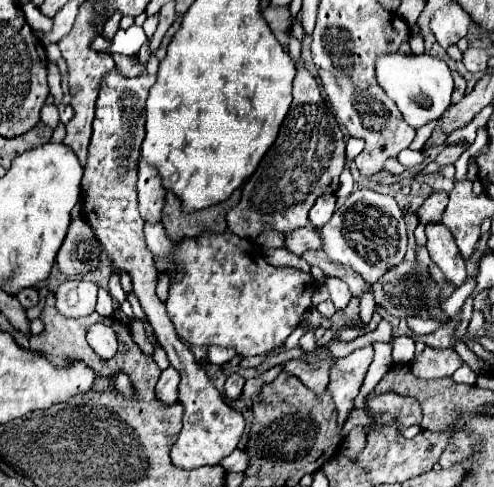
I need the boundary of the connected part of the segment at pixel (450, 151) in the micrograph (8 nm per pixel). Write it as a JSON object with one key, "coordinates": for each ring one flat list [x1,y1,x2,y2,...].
{"coordinates":[[463,140,461,144,447,144,445,150,443,150,443,152,433,160,433,162,429,162,429,164,423,166,421,174,433,174,433,172,439,172,441,166,457,162,459,156,465,152,465,148,467,148,467,140]]}

